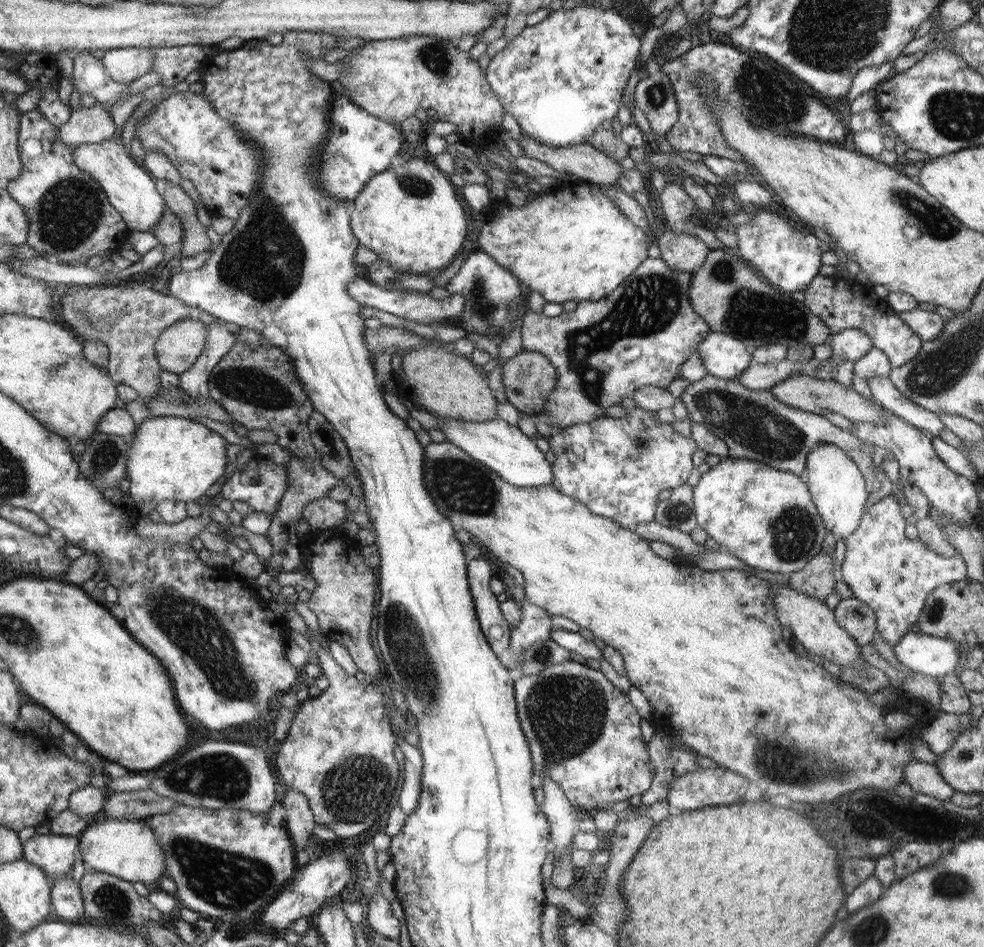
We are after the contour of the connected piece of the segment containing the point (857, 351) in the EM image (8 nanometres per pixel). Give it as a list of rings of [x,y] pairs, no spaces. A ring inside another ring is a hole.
[[[856,328],[842,330],[842,332],[830,336],[829,340],[830,349],[832,349],[830,359],[832,359],[836,370],[842,362],[861,360],[866,353],[874,348],[870,336]]]

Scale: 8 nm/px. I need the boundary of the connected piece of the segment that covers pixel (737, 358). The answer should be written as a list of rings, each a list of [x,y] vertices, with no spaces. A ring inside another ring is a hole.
[[[710,332],[697,351],[708,375],[724,380],[737,379],[753,362],[752,349],[734,335]]]

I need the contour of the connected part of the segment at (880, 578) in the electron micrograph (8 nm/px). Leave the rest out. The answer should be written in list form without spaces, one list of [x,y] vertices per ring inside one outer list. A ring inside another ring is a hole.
[[[890,494],[872,504],[859,524],[859,528],[855,530],[853,536],[849,536],[845,540],[846,553],[839,574],[839,579],[844,581],[852,590],[853,597],[865,602],[876,612],[880,638],[891,646],[900,641],[906,633],[912,630],[912,626],[917,624],[925,606],[925,600],[934,589],[967,578],[967,564],[962,555],[956,553],[954,556],[946,558],[945,555],[930,550],[918,538],[908,540],[904,536],[906,521],[904,515],[900,514],[900,504],[898,504],[895,496]]]

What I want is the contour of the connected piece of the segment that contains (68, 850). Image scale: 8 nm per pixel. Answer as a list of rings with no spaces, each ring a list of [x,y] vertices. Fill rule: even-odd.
[[[34,834],[23,845],[23,860],[45,871],[46,877],[56,883],[64,879],[76,862],[78,836]]]

